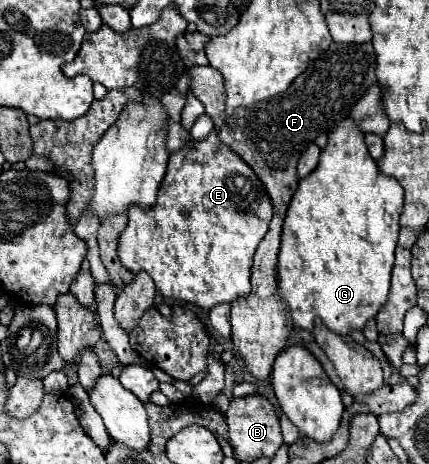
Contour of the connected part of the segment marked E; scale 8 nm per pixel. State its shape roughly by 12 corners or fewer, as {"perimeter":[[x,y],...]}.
{"perimeter":[[216,136],[170,154],[118,258],[210,312],[248,296],[272,200]]}

